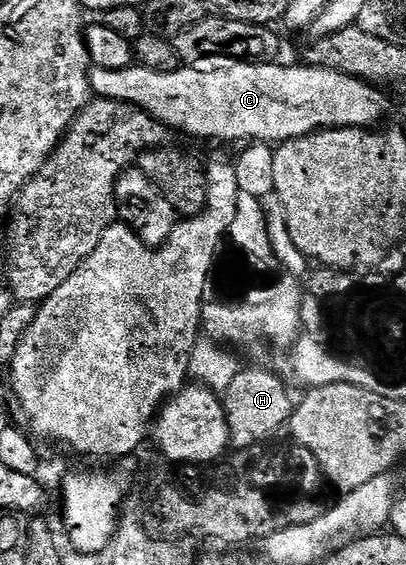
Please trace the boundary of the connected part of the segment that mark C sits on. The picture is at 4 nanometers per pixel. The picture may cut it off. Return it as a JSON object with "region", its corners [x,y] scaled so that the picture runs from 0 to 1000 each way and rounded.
{"region":[[[515,99],[488,113],[448,117],[429,127],[384,127],[345,117],[320,117],[303,124],[229,120],[219,129],[219,152],[232,172],[330,184],[404,219],[409,228],[438,227],[495,248],[700,251],[805,227],[909,227],[926,221],[919,218],[948,198],[948,170],[929,158],[936,154],[916,147],[803,120],[764,120],[739,112],[709,120],[692,112],[638,113],[579,106],[571,99]]]}

